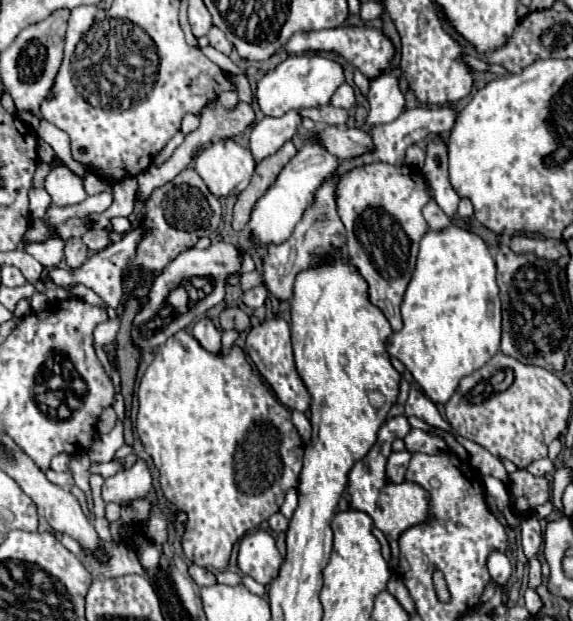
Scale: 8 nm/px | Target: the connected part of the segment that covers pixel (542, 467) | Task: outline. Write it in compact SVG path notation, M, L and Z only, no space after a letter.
M539 459L539 461L535 461L535 463L531 463L529 467L526 468L531 475L539 475L539 477L545 477L545 475L549 475L555 467L553 467L553 463L549 461L549 459Z

